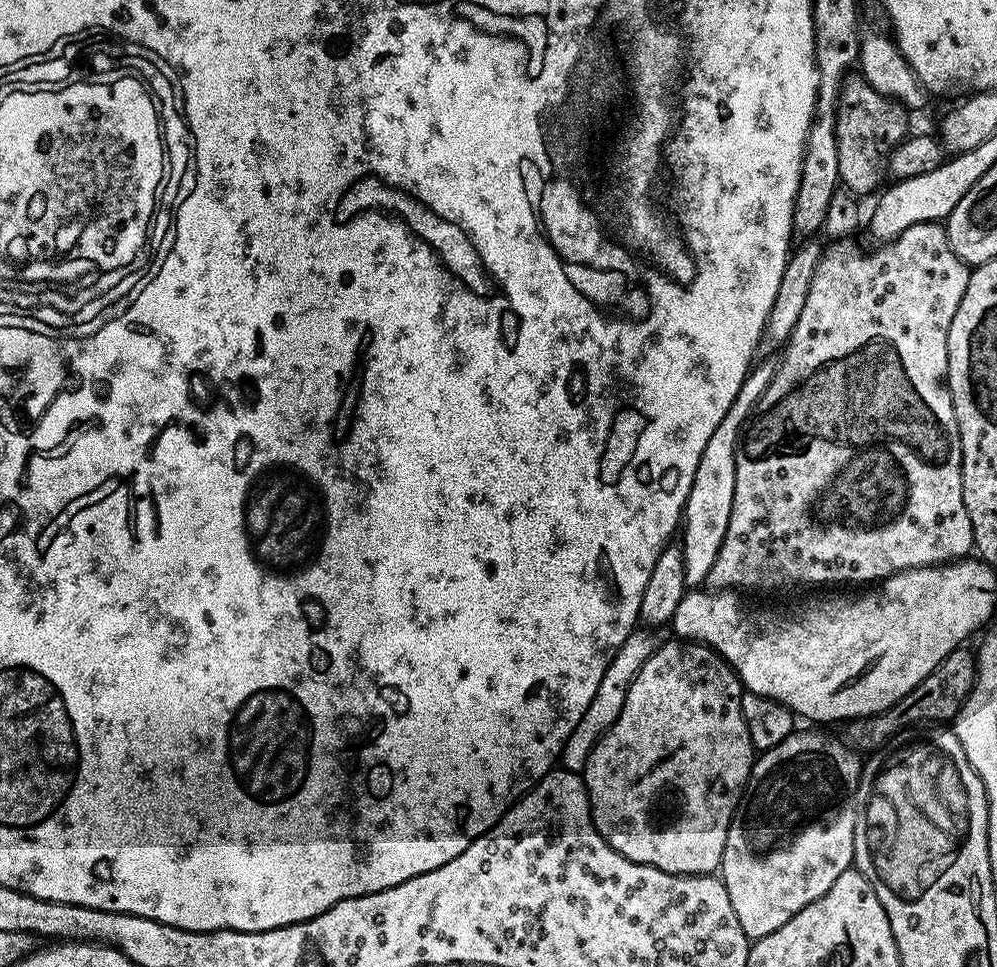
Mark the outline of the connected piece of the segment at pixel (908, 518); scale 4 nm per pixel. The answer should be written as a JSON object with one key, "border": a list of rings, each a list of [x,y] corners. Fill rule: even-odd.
{"border":[[[921,222],[921,223],[919,223],[919,224],[912,224],[912,225],[911,225],[911,226],[910,226],[910,227],[909,227],[909,228],[907,228],[907,229],[906,229],[906,230],[902,230],[902,231],[901,231],[901,232],[900,232],[900,235],[899,235],[899,236],[896,236],[896,237],[894,237],[894,238],[893,238],[893,240],[889,240],[889,241],[887,241],[887,242],[884,242],[884,243],[881,243],[881,244],[880,244],[880,245],[879,245],[879,246],[876,246],[876,249],[874,249],[874,250],[873,250],[873,252],[860,252],[860,248],[859,248],[859,246],[858,246],[858,245],[856,245],[856,244],[855,244],[855,242],[854,242],[854,241],[855,241],[855,239],[852,239],[852,238],[840,238],[840,239],[837,239],[837,240],[836,240],[836,241],[835,241],[835,242],[832,242],[832,243],[829,243],[829,244],[832,244],[832,245],[830,245],[830,246],[829,246],[829,248],[828,248],[828,245],[827,245],[827,247],[825,247],[825,248],[824,248],[824,249],[823,249],[823,251],[821,251],[821,254],[820,254],[820,261],[819,261],[819,262],[818,262],[818,266],[817,266],[817,267],[816,267],[816,269],[815,269],[815,270],[814,270],[814,282],[810,282],[810,295],[809,295],[809,296],[807,296],[807,297],[806,297],[806,307],[804,307],[804,308],[803,308],[803,310],[802,310],[802,314],[801,314],[801,315],[800,315],[800,316],[799,316],[799,318],[798,318],[798,326],[794,326],[794,330],[793,330],[793,331],[792,331],[792,336],[791,336],[791,337],[790,337],[790,338],[789,338],[789,339],[788,339],[788,343],[787,343],[787,344],[785,344],[785,345],[784,345],[784,347],[783,347],[783,349],[782,349],[782,357],[783,357],[783,356],[784,356],[784,361],[783,361],[783,360],[782,360],[782,359],[781,359],[781,360],[780,360],[780,361],[779,361],[779,364],[778,364],[778,367],[777,367],[777,370],[776,370],[776,373],[775,373],[775,374],[774,374],[774,378],[773,378],[773,379],[772,379],[772,383],[773,383],[773,385],[776,385],[776,386],[779,386],[779,384],[796,384],[796,385],[794,385],[794,386],[793,386],[793,388],[792,388],[792,389],[790,389],[790,390],[789,390],[789,392],[788,392],[788,393],[786,393],[786,394],[785,394],[785,396],[779,396],[779,394],[778,394],[778,393],[776,393],[776,391],[777,391],[777,389],[776,389],[776,388],[775,388],[775,387],[771,387],[771,388],[768,388],[768,389],[767,389],[767,390],[766,390],[766,391],[764,391],[764,397],[762,397],[762,398],[761,398],[761,400],[760,400],[760,402],[759,402],[759,405],[758,405],[758,407],[757,407],[757,408],[756,408],[756,409],[755,409],[755,411],[753,411],[753,413],[752,413],[752,415],[751,415],[751,416],[749,416],[749,418],[748,418],[748,422],[747,422],[747,424],[745,424],[745,425],[744,425],[744,427],[743,427],[743,429],[742,429],[742,435],[741,435],[741,437],[740,437],[740,439],[739,439],[739,441],[738,441],[738,447],[737,447],[737,450],[736,450],[736,485],[735,485],[735,486],[734,486],[734,506],[730,506],[730,526],[726,526],[726,538],[722,538],[722,546],[721,546],[721,547],[720,547],[720,549],[719,549],[719,550],[718,550],[718,558],[717,558],[717,559],[716,559],[716,561],[715,561],[715,562],[714,562],[714,566],[710,566],[710,574],[709,574],[709,575],[708,575],[708,579],[707,579],[707,581],[706,581],[706,584],[707,584],[707,587],[708,587],[708,588],[709,588],[709,589],[712,589],[712,590],[728,590],[728,589],[732,589],[732,590],[741,590],[741,589],[740,589],[740,588],[745,588],[745,590],[746,590],[746,591],[748,591],[748,592],[776,592],[776,591],[778,591],[778,590],[779,590],[779,588],[780,588],[780,587],[782,587],[782,586],[783,586],[783,584],[864,584],[864,585],[860,585],[860,586],[868,586],[868,585],[871,585],[871,584],[872,584],[872,583],[873,583],[873,582],[879,582],[879,581],[881,581],[881,580],[886,580],[886,579],[888,579],[888,577],[890,577],[890,576],[893,576],[893,575],[894,575],[894,574],[898,574],[898,573],[899,573],[899,572],[904,572],[904,571],[905,571],[905,570],[907,570],[907,568],[931,568],[931,567],[933,567],[933,566],[935,566],[935,565],[938,565],[938,564],[946,564],[946,563],[949,563],[949,562],[951,562],[951,561],[953,561],[953,560],[958,560],[958,559],[961,559],[961,558],[964,558],[964,557],[967,557],[967,556],[968,556],[968,555],[969,555],[969,553],[971,553],[971,552],[972,552],[972,551],[973,551],[973,548],[974,548],[974,545],[973,545],[973,543],[972,543],[972,527],[971,527],[971,526],[970,526],[970,514],[966,514],[966,506],[965,506],[965,505],[964,505],[964,499],[963,499],[963,498],[962,498],[962,446],[961,446],[961,445],[960,445],[960,435],[959,435],[959,434],[958,434],[958,422],[957,422],[957,421],[956,421],[956,415],[955,415],[955,414],[954,414],[954,406],[953,406],[953,405],[952,405],[952,395],[951,395],[951,394],[950,394],[950,390],[949,390],[949,389],[948,389],[948,382],[947,382],[947,378],[948,378],[948,331],[949,331],[949,330],[950,330],[950,322],[954,322],[954,314],[958,314],[958,302],[962,302],[962,294],[966,294],[966,286],[967,286],[967,285],[968,285],[968,278],[969,278],[969,275],[970,275],[970,268],[969,268],[969,265],[967,265],[967,264],[965,264],[965,263],[964,263],[964,261],[962,261],[962,260],[960,260],[960,259],[959,259],[959,258],[958,258],[958,254],[954,254],[954,250],[953,250],[953,249],[952,249],[952,247],[951,247],[951,246],[950,246],[950,242],[949,242],[949,241],[948,241],[948,230],[947,230],[947,227],[945,227],[945,225],[944,225],[944,224],[943,224],[943,223],[940,223],[940,222]],[[808,506],[818,506],[818,526],[816,526],[816,524],[814,524],[814,522],[812,522],[812,520],[810,520],[810,516],[808,516]],[[854,522],[888,522],[888,524],[886,524],[886,528],[880,528],[880,530],[872,530],[872,532],[856,532],[856,534],[854,534],[854,532],[848,532],[848,530],[846,530],[846,528],[852,528],[852,524],[854,524]]]}

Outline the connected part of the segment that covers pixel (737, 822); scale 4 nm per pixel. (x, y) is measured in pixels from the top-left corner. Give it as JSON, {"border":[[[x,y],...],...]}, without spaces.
{"border":[[[793,730],[778,746],[755,757],[718,869],[749,941],[786,926],[798,910],[822,898],[838,874],[853,867],[862,764],[841,740],[824,732]]]}

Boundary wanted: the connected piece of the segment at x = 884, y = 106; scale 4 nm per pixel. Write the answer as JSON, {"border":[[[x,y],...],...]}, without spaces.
{"border":[[[860,74],[849,75],[840,88],[840,105],[836,111],[838,138],[838,174],[847,191],[864,198],[886,176],[886,154],[909,135],[910,112],[897,100],[876,93]]]}

